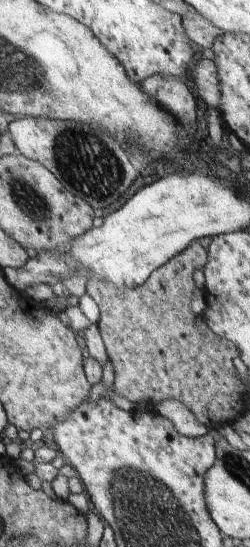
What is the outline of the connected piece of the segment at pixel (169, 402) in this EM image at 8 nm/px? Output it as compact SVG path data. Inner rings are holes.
M168 398L154 404L153 409L161 416L166 416L174 427L186 437L195 438L206 435L211 429L208 425L200 423L200 420L192 415L191 408L182 400Z

